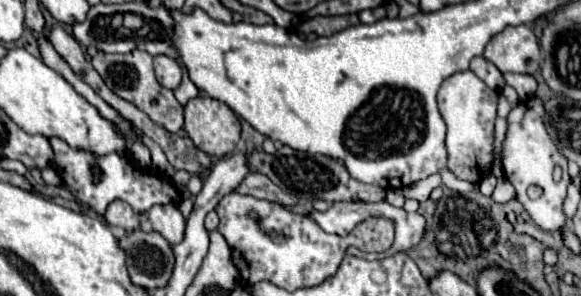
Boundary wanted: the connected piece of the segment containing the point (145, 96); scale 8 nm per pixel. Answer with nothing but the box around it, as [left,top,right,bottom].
[92,49,184,133]

